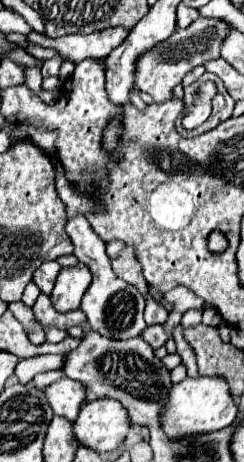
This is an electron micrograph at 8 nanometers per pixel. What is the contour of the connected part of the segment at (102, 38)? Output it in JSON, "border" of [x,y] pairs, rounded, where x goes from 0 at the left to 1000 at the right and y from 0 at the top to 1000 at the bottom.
{"border":[[[443,61],[443,65],[402,65],[393,74],[361,74],[361,78],[303,74],[303,78],[262,78],[262,82],[221,87],[221,82],[131,69],[115,87],[180,104],[221,104],[230,113],[262,117],[303,139],[320,139],[352,126],[434,126],[475,100],[492,100],[492,91],[508,91],[525,74],[533,65],[508,65],[508,61]]]}

